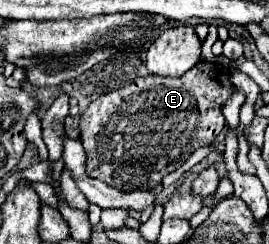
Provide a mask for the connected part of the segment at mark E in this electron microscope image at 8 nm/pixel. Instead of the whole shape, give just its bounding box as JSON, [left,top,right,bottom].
[80,62,234,192]

